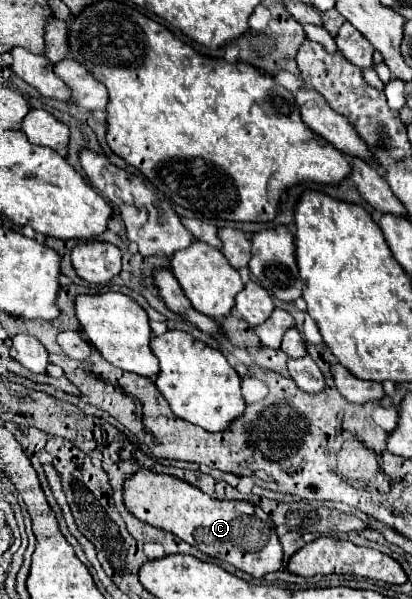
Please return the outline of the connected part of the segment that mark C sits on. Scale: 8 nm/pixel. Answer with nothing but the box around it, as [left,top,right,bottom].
[123,469,283,579]

